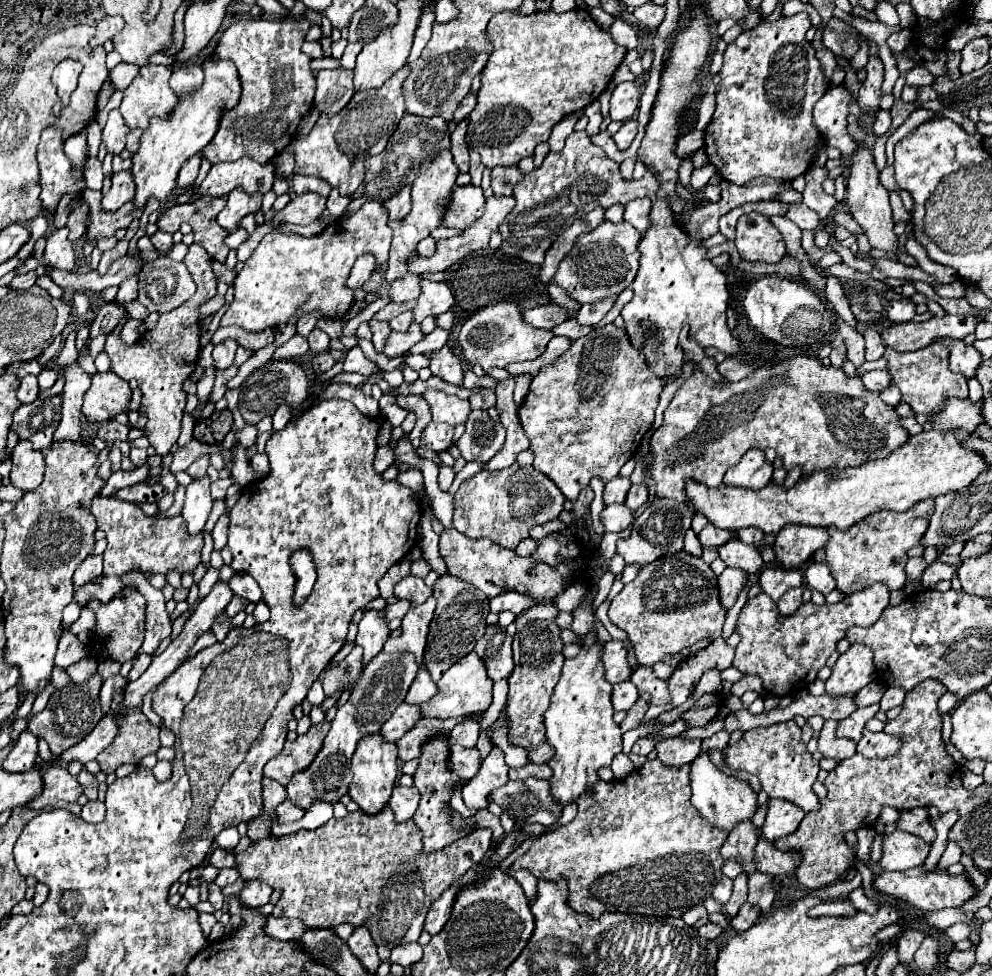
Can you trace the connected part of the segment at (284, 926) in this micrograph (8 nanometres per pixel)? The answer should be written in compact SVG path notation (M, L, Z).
M273 915L267 917L267 925L265 925L265 933L269 937L275 937L275 939L281 939L281 941L293 941L293 939L299 939L303 937L303 933L307 931L309 927L305 927L299 919L277 919Z

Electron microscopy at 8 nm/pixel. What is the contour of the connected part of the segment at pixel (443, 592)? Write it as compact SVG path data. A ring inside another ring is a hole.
M453 575L439 577L433 585L433 595L437 599L437 609L431 621L429 637L427 637L427 649L423 655L423 667L429 671L431 679L437 683L441 675L461 657L473 651L475 641L483 637L485 631L485 617L489 615L489 599L483 595L483 591L475 589L473 585L459 581Z

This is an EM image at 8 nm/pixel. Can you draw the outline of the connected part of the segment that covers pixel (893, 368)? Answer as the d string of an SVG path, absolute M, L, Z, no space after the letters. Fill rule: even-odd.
M939 343L919 349L919 351L913 351L913 353L899 353L895 349L885 347L883 357L887 359L887 369L893 375L891 383L901 389L901 399L917 415L929 415L929 411L933 407L937 407L943 399L951 399L951 397L965 399L967 397L967 379L961 377L959 373L955 375L949 369L947 347L943 347Z

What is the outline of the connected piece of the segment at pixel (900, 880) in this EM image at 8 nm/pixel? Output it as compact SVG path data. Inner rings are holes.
M915 867L909 871L883 871L877 879L875 879L875 889L879 893L891 895L899 901L909 903L915 909L921 911L937 911L937 909L945 909L945 907L961 907L965 905L969 899L975 897L975 887L967 881L965 875L949 875L947 869L925 869L925 867Z

